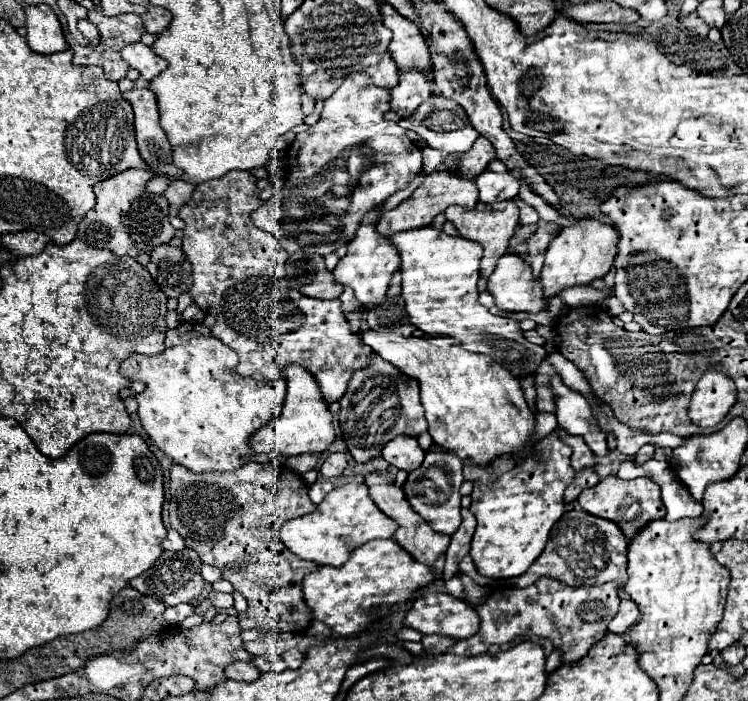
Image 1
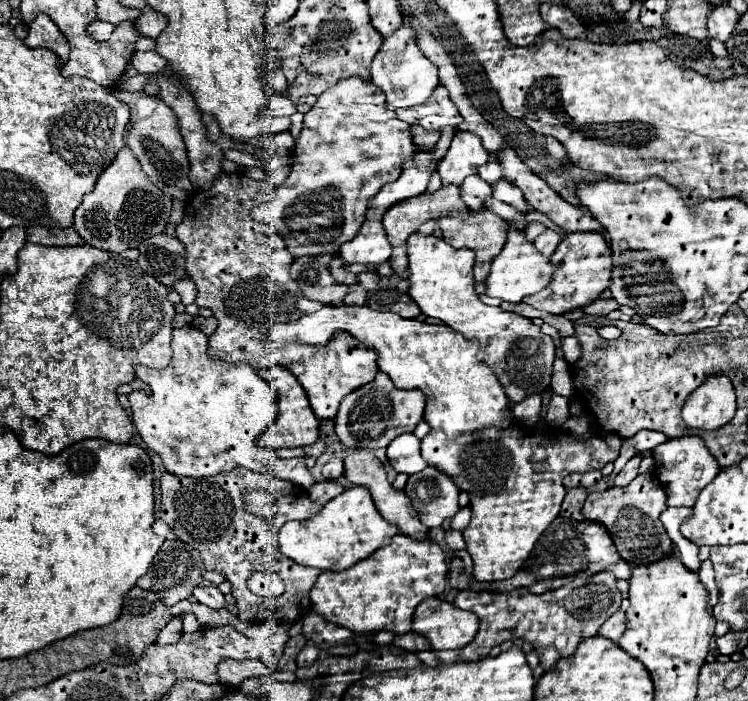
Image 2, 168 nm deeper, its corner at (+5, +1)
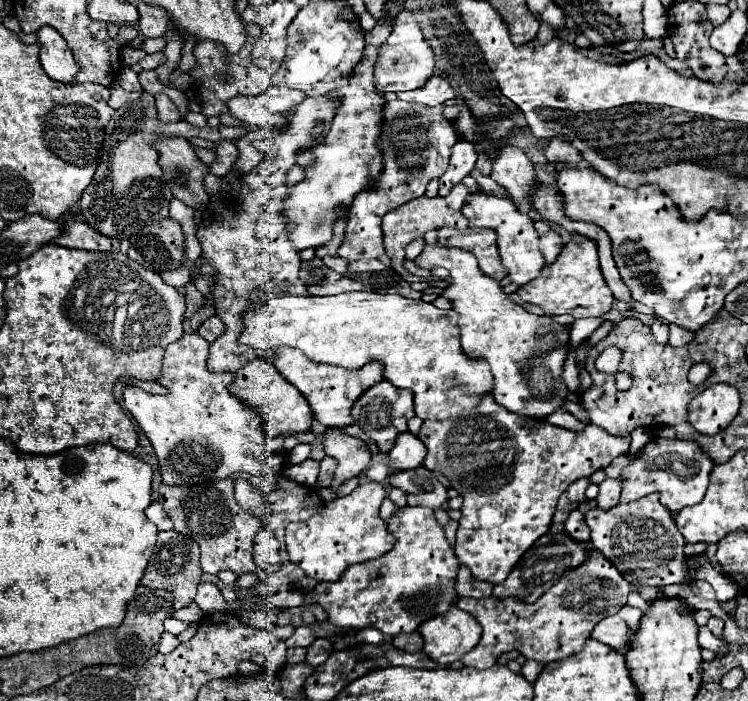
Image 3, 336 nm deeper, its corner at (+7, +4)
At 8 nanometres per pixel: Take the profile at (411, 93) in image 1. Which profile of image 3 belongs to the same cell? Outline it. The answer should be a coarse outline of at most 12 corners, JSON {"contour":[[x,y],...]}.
{"contour":[[410,12],[380,46],[378,92],[408,92],[434,72],[434,54]]}

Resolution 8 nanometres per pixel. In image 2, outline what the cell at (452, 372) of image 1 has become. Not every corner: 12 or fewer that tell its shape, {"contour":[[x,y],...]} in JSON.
{"contour":[[368,305],[274,323],[266,347],[338,331],[378,351],[398,389],[450,437],[512,423],[478,343],[444,323]]}

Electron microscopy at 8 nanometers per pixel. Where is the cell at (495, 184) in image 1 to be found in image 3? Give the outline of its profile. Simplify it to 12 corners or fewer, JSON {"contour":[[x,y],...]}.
{"contour":[[460,182],[446,196],[450,208],[462,210],[470,190]]}

